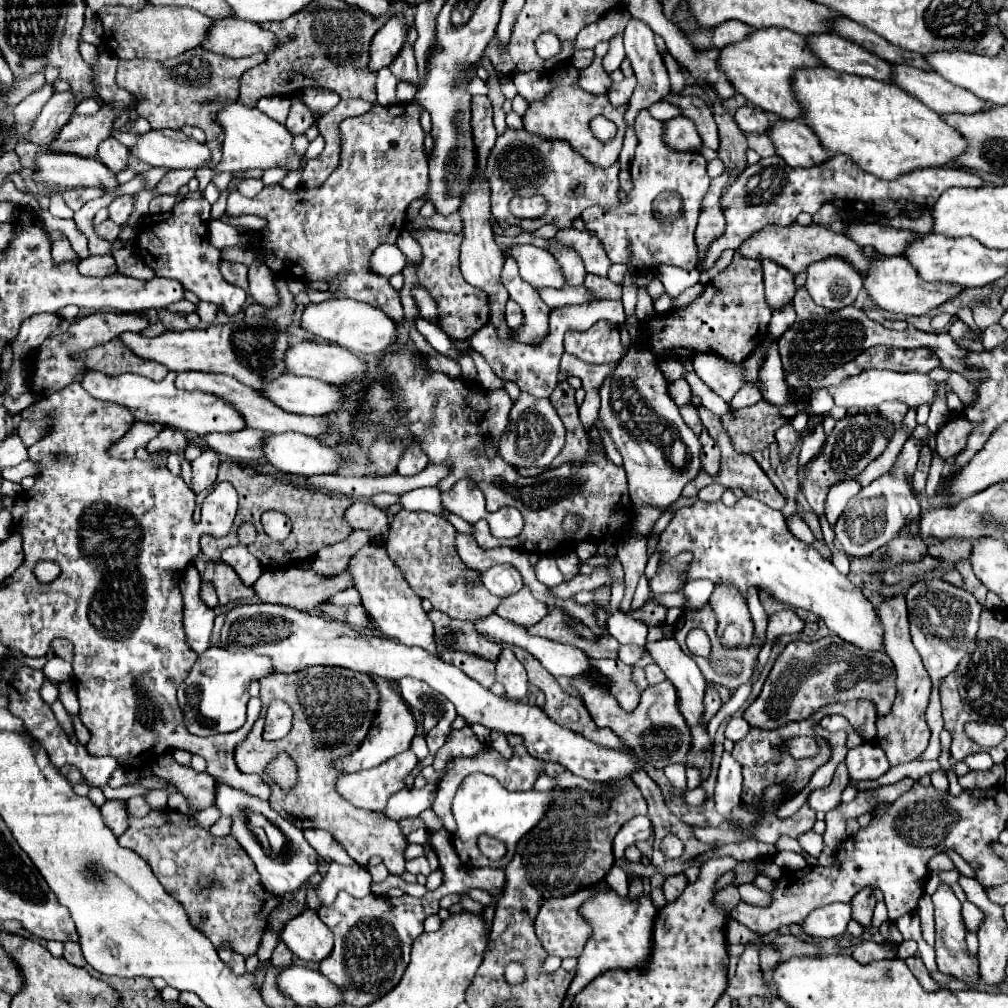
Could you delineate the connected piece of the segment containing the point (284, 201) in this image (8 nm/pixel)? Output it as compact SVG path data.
M409 102L409 104L403 104L403 106L391 106L387 108L389 114L386 114L386 107L382 107L379 104L373 105L371 110L363 116L355 116L355 118L345 118L345 122L341 122L339 126L339 134L341 134L341 162L337 166L337 170L333 170L333 174L319 186L319 188L305 188L305 186L297 186L293 190L285 190L281 184L273 184L273 186L265 186L261 190L261 194L257 194L253 200L247 200L245 196L233 196L233 192L229 194L229 200L227 200L227 212L229 214L241 214L241 212L247 212L247 214L253 214L253 216L259 216L263 220L267 220L267 226L261 228L261 230L255 230L251 234L251 240L243 246L231 246L231 248L223 248L221 250L221 258L223 260L229 260L229 262L239 262L239 264L245 264L245 266L251 266L251 262L263 262L273 274L277 276L285 276L285 278L297 278L297 280L303 280L303 282L325 282L329 284L331 282L331 292L335 296L345 296L345 298L355 298L355 300L361 300L361 302L367 302L379 310L383 310L397 326L403 326L403 306L401 306L401 298L399 298L399 292L391 286L389 278L387 276L381 276L377 272L371 270L371 254L373 250L383 244L383 242L395 242L397 236L403 232L405 228L405 214L407 214L407 206L415 200L415 198L421 198L429 186L429 172L427 172L427 156L423 152L423 128L421 128L420 120L421 114L423 114L423 108L417 104L417 102Z

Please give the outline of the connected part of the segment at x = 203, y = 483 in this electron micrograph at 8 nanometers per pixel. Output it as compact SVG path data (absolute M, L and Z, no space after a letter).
M203 450L203 454L191 462L193 464L193 476L191 476L193 494L201 494L203 490L213 488L219 462L221 462L219 454L215 454L213 450Z

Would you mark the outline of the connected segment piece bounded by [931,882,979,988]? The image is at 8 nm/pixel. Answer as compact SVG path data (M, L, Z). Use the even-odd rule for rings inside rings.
M939 884L935 894L931 896L933 904L935 904L935 954L937 954L937 966L939 972L945 974L953 974L957 980L967 982L969 988L975 988L979 982L979 966L977 966L977 958L971 956L965 948L965 924L961 918L961 902L957 900L957 896L953 894L951 886L947 884Z

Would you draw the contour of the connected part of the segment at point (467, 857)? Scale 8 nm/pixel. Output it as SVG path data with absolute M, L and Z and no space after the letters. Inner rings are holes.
M469 774L453 800L453 816L457 822L457 830L453 832L453 846L457 850L457 856L465 866L477 868L477 866L489 866L489 868L505 868L515 852L515 844L521 840L523 834L527 834L545 814L547 806L551 804L553 794L551 792L509 792L505 790L493 776L485 774ZM479 836L489 836L507 846L507 854L501 860L489 860L479 850L477 842Z

